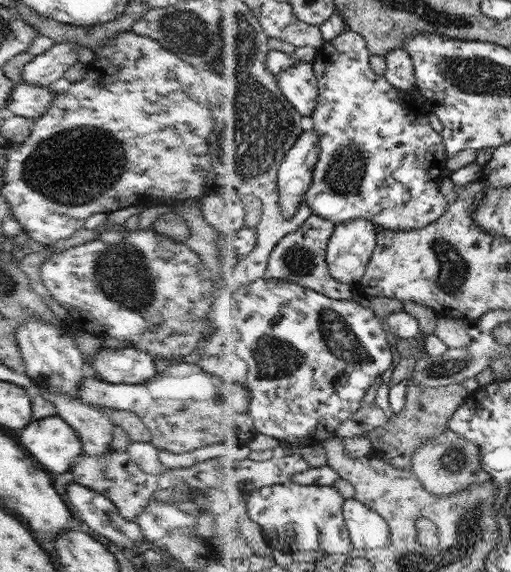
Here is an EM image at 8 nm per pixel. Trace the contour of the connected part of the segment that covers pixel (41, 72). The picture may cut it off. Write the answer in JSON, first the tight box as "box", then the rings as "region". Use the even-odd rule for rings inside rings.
{"box":[21,42,80,87],"region":[[[76,42],[54,43],[48,51],[26,63],[21,73],[22,82],[44,87],[56,83],[77,62],[80,47]]]}

